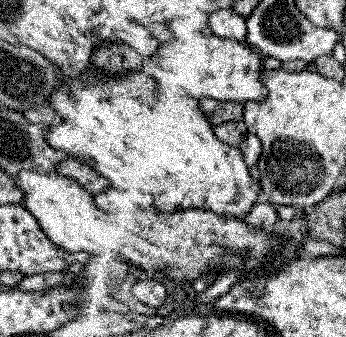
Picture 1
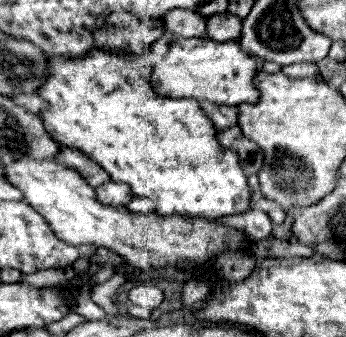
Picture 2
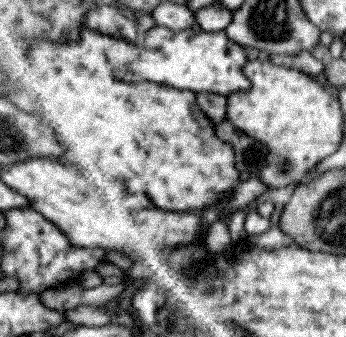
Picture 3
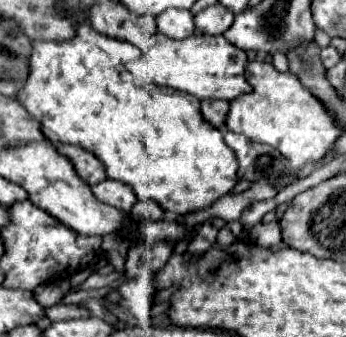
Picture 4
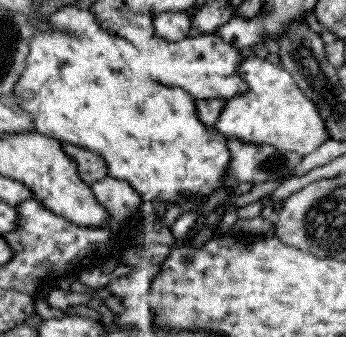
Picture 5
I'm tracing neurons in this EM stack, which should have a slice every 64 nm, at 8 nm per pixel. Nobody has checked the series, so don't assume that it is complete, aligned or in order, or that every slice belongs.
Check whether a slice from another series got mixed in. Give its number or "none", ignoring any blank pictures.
none

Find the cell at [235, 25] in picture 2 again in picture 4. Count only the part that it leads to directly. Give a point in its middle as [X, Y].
[215, 20]

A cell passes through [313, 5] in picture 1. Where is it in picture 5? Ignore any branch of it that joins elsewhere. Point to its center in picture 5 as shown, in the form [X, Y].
[343, 13]

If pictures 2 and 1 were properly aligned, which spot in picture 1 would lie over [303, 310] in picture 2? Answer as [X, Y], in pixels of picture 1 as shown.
[305, 304]

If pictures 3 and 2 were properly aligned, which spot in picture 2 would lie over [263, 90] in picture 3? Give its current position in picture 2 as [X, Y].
[268, 97]

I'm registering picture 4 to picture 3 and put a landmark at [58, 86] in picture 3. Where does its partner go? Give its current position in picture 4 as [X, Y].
[65, 91]

